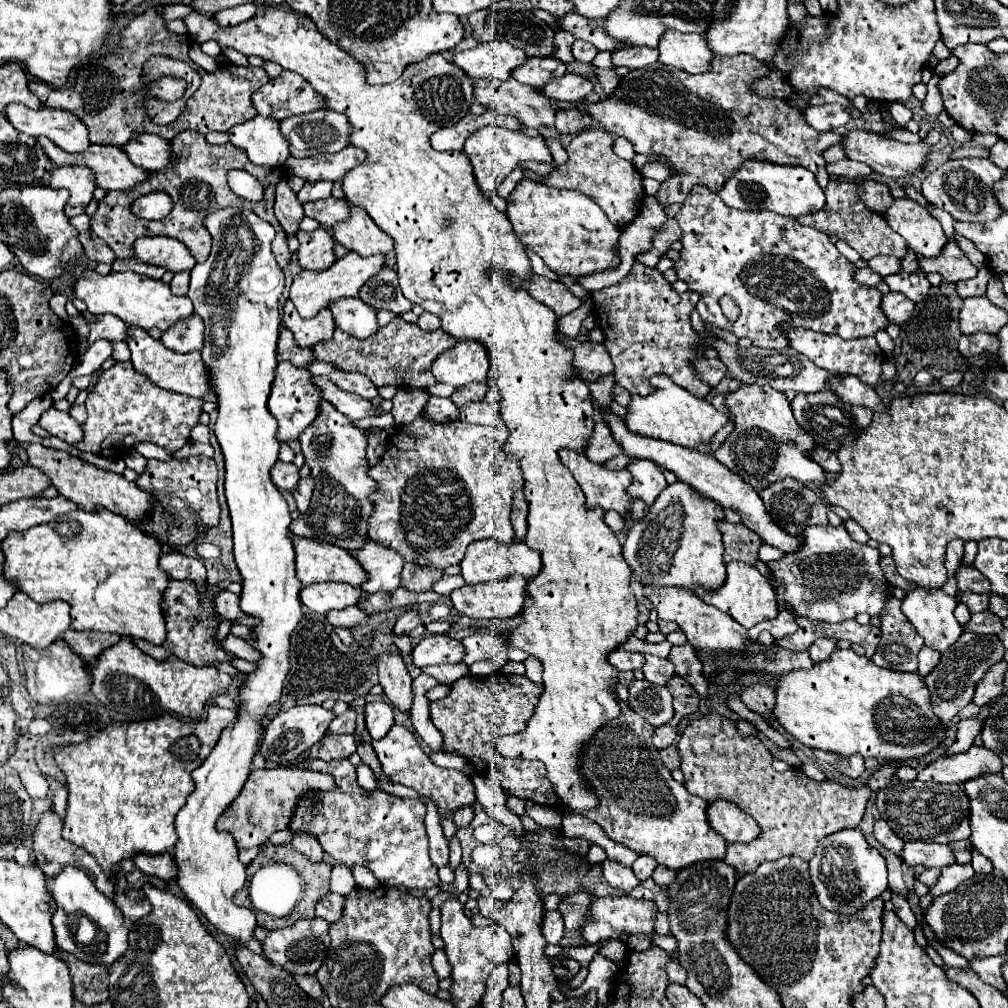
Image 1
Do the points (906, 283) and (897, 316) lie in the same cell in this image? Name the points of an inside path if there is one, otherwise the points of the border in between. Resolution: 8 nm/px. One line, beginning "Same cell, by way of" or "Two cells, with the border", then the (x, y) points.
Two cells, with the border (891, 291), (905, 294), (910, 300), (913, 300), (916, 303)

